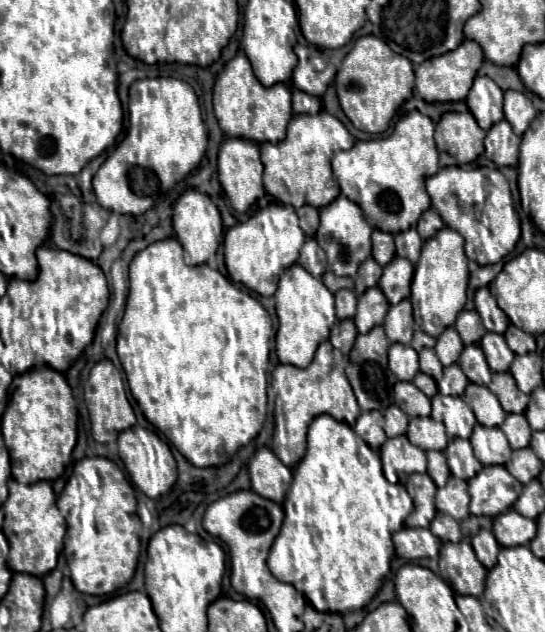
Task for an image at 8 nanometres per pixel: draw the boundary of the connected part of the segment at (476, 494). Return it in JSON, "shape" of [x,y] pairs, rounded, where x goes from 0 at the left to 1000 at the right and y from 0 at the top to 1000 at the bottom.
{"shape":[[[899,736],[859,761],[859,780],[866,815],[910,818],[947,796],[958,780],[958,764],[925,736]]]}

